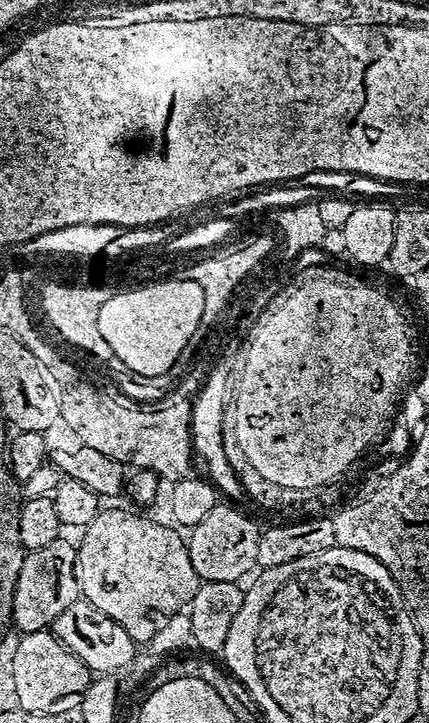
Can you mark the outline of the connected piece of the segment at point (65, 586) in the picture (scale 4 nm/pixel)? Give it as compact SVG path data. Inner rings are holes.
M57 538L37 552L29 551L16 579L16 589L10 594L12 620L21 633L43 632L52 626L68 607L81 599L80 583L76 580L78 548L75 543Z

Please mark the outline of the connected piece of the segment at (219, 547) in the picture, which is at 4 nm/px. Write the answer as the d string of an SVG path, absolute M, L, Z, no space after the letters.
M217 502L214 510L187 533L186 543L190 563L201 581L235 584L243 581L243 576L255 566L260 556L260 528L246 513Z

